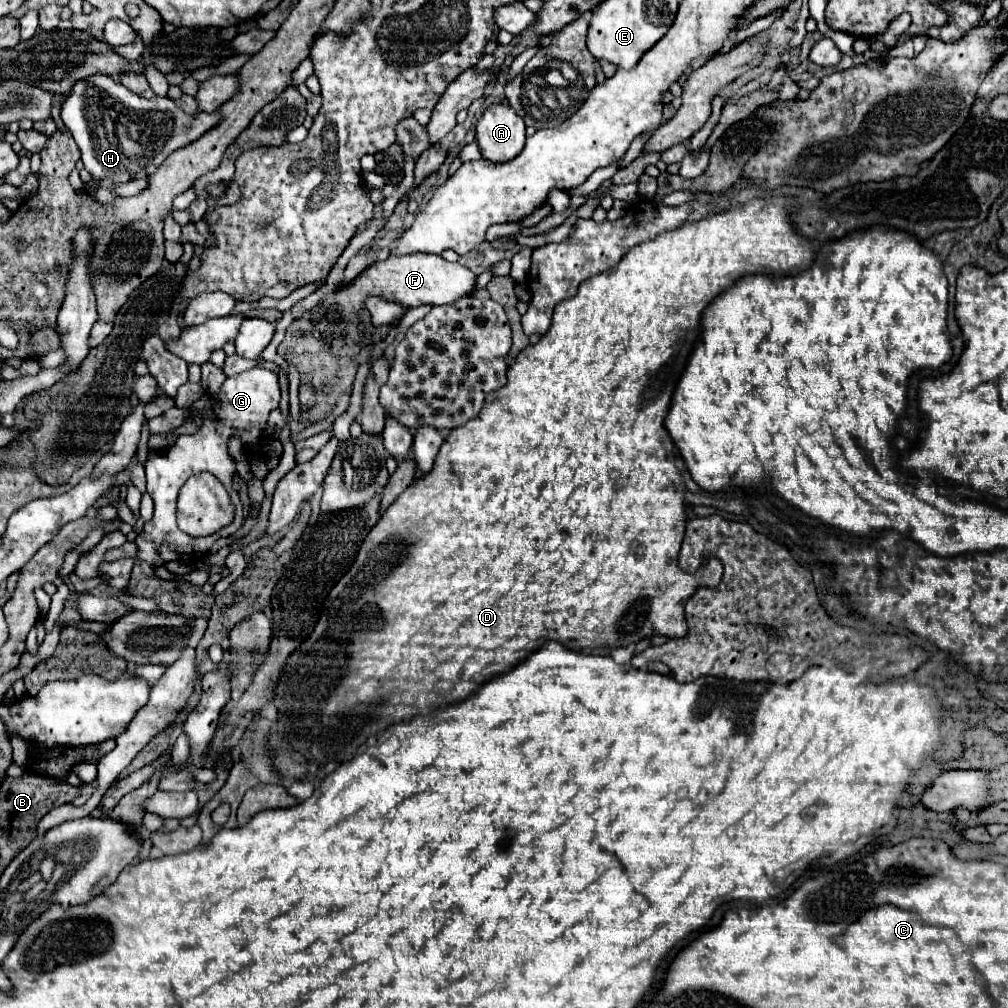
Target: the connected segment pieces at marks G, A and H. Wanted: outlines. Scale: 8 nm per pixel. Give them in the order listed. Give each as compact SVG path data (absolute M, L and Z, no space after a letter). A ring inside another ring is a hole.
M254 367L244 373L226 377L222 389L218 395L210 395L212 399L212 409L202 413L204 425L196 435L180 435L178 441L174 443L172 449L164 451L152 451L146 461L146 481L148 481L148 495L154 499L154 515L150 521L146 521L144 533L138 535L136 545L138 553L142 559L146 559L150 565L164 565L168 561L184 561L184 563L198 563L202 555L206 555L208 547L218 539L218 537L230 537L234 535L240 525L242 525L242 503L238 499L238 493L232 489L230 479L236 473L234 459L228 453L228 439L230 437L240 437L246 451L260 453L260 443L262 443L262 431L266 427L268 415L272 409L278 407L280 403L280 385L276 373L264 367ZM200 471L212 473L220 483L228 489L232 505L236 507L236 515L230 525L220 529L214 535L208 537L190 537L184 531L178 529L176 525L176 499L182 483Z
M506 103L492 105L476 125L476 141L484 159L494 163L512 161L524 149L524 121Z
M92 75L72 87L62 107L62 119L82 151L84 167L94 179L102 181L94 199L108 203L114 199L114 195L108 193L110 183L146 179L146 175L152 173L152 165L160 165L170 153L190 145L198 135L214 127L214 123L218 123L218 113L188 115L168 97L142 99L128 91L118 79Z

